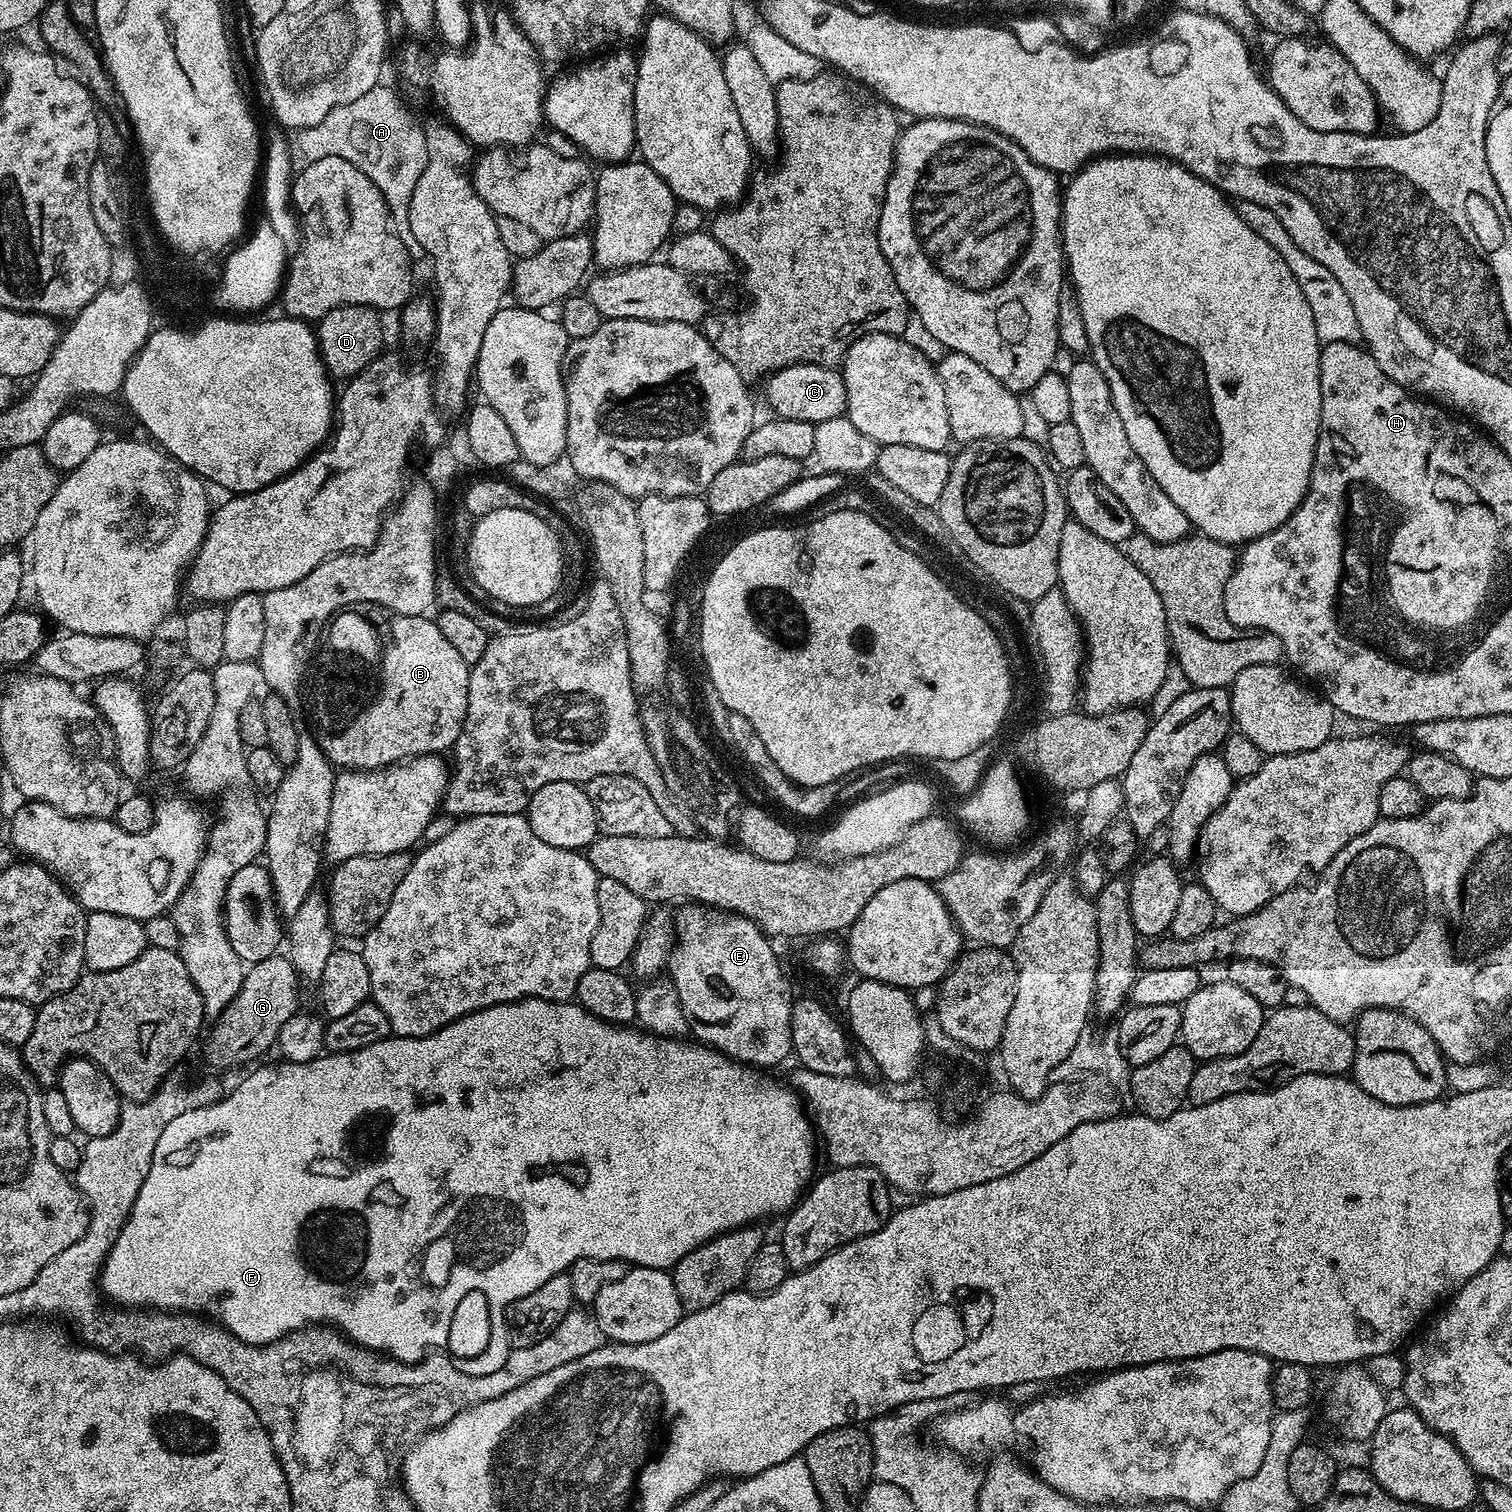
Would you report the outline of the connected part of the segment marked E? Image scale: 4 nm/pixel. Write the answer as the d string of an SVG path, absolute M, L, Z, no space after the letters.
M704 906L681 908L684 909L677 914L676 920L674 916L676 945L668 957L666 972L682 1002L682 1010L691 1021L691 1035L731 1060L772 1070L775 1064L793 1055L790 1014L794 999L792 988L784 977L784 968L772 949L773 941L752 920L734 912L709 910Z

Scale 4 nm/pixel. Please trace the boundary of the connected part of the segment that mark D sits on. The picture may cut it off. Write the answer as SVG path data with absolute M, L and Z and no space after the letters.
M343 304L330 314L326 314L315 325L316 342L320 346L320 357L324 360L324 368L328 371L329 377L336 382L347 382L357 376L364 368L369 368L381 355L384 344L384 324L380 321L381 313L367 304Z

